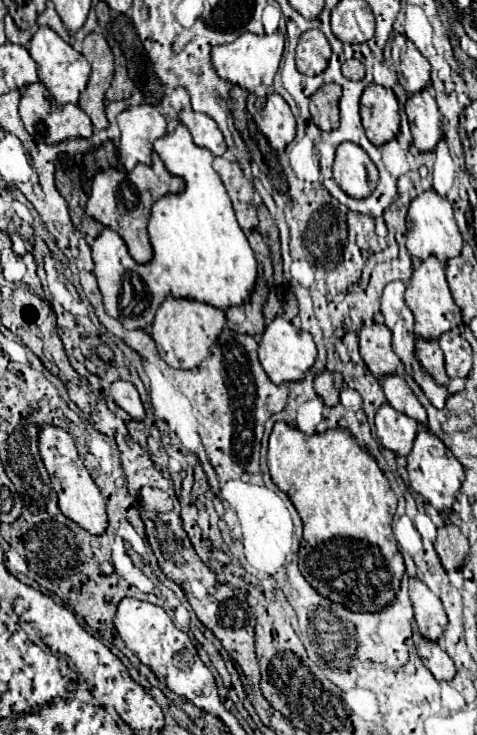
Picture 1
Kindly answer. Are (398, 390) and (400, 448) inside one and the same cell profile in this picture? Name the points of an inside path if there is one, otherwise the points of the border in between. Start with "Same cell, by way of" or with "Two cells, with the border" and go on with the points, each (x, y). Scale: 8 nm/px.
Two cells, with the border (387, 404), (390, 404), (396, 411), (411, 417), (420, 427)

